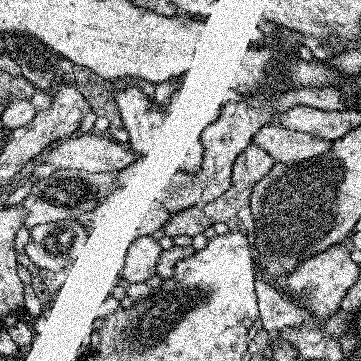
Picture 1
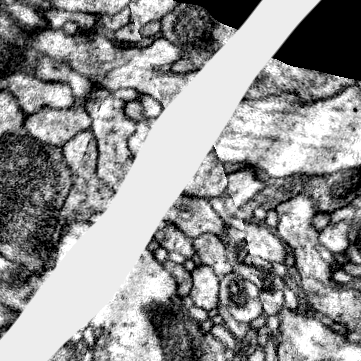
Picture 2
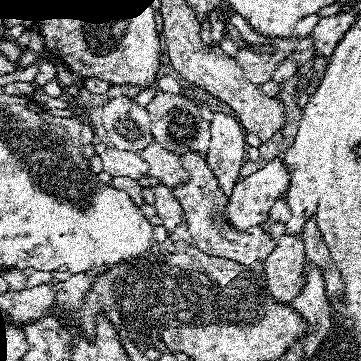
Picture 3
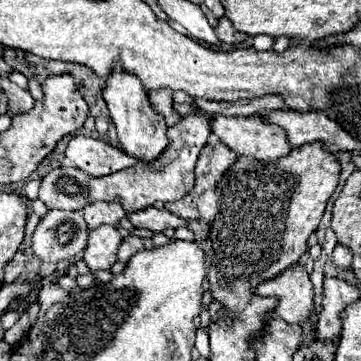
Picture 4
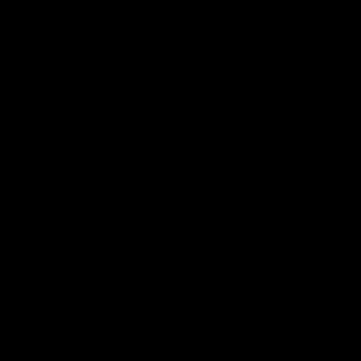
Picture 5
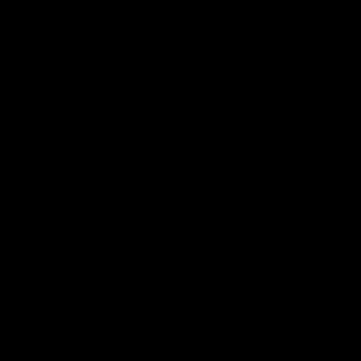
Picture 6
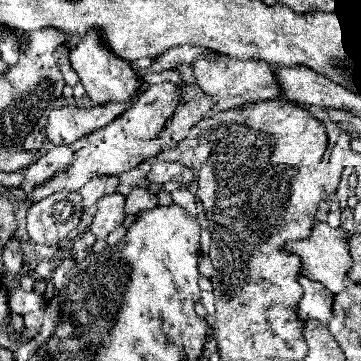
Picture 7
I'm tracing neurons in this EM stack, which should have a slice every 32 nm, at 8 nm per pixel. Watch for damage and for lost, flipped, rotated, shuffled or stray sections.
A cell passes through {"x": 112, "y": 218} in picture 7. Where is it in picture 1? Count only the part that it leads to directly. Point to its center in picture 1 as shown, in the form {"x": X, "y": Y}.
{"x": 143, "y": 254}

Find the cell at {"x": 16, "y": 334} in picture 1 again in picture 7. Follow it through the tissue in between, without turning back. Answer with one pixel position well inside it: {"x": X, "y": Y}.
{"x": 21, "y": 303}

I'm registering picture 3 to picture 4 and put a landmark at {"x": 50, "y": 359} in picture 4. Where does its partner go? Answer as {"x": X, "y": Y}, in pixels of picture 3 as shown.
{"x": 20, "y": 129}

